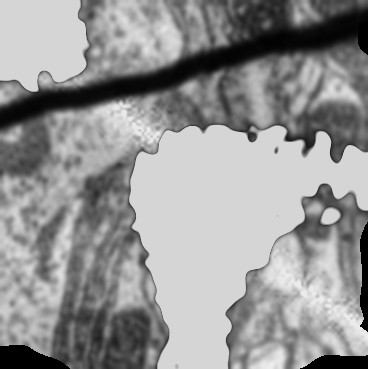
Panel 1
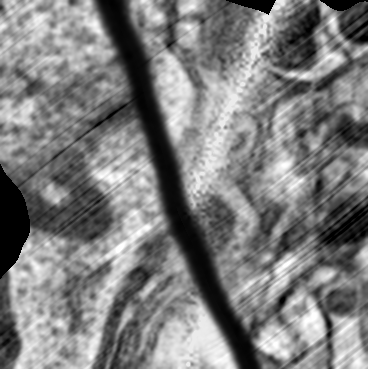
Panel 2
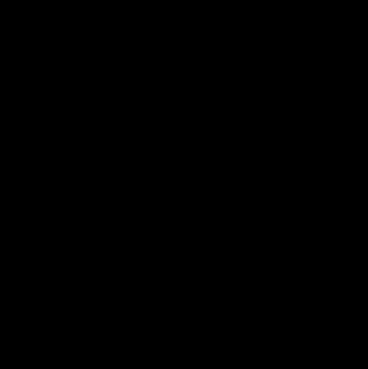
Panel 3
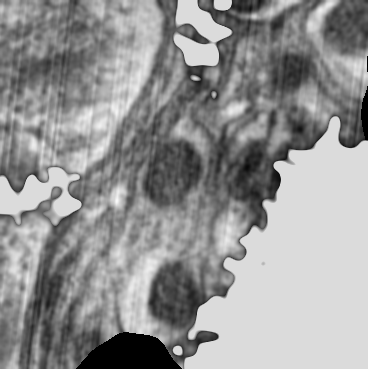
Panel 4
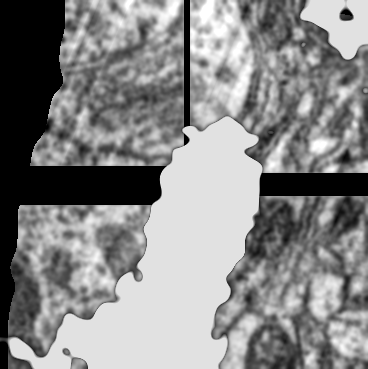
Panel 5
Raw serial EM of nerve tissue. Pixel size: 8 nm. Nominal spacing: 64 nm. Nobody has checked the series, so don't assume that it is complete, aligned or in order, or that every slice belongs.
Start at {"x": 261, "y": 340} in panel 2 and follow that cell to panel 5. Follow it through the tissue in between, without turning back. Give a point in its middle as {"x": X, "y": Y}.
{"x": 354, "y": 342}

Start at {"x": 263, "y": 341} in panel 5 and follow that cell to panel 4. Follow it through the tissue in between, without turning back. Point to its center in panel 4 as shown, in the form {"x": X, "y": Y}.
{"x": 161, "y": 302}

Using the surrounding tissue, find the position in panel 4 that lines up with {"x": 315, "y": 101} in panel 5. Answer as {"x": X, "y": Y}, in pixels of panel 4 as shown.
{"x": 223, "y": 68}

